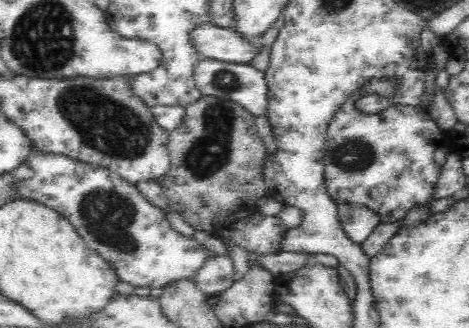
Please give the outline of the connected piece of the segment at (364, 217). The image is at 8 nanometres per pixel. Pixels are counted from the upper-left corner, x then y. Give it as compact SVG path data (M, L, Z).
M336 203L339 224L350 241L361 244L380 223L378 216L370 209L358 204Z

